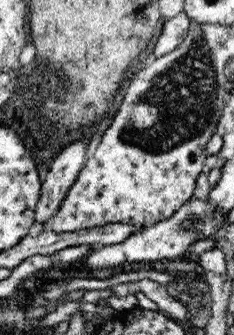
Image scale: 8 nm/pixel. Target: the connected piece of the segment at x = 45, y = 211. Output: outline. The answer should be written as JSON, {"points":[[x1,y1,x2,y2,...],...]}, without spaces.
{"points":[[88,139,75,140,67,145,49,167,49,173,41,185,35,221,41,224,54,217,63,199,83,169]]}

